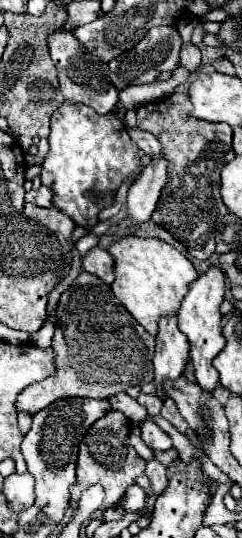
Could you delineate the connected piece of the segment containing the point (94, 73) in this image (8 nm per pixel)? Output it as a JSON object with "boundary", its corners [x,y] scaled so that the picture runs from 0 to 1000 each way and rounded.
{"boundary":[[[260,50],[236,58],[211,58],[194,76],[202,76],[211,110],[244,136],[244,154],[252,154],[252,169],[269,184],[293,191],[368,195],[409,214],[475,206],[492,191],[492,169],[475,165],[467,154],[450,154],[450,121],[426,113],[401,113],[401,106],[384,106],[384,99],[368,99],[368,91],[351,91],[351,84],[318,76],[302,58],[277,58]]]}

